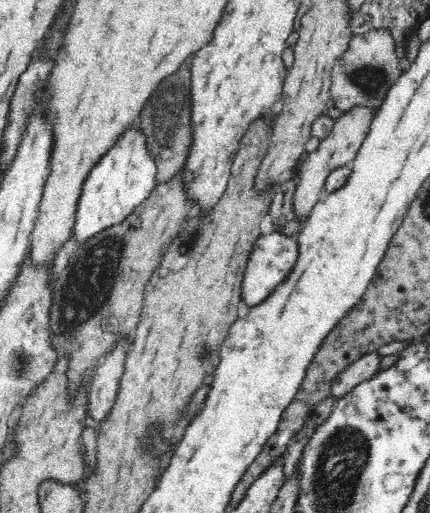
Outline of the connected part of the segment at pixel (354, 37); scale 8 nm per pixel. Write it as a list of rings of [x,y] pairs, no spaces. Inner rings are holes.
[[[372,26],[366,32],[351,34],[346,50],[340,54],[331,72],[332,105],[341,111],[353,105],[380,107],[391,87],[401,76],[403,65],[396,54],[396,42],[391,30],[383,26]]]

